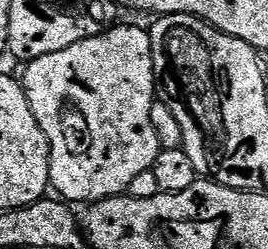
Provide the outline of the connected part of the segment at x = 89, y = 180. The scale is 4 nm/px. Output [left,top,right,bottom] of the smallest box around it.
[24,25,162,204]

